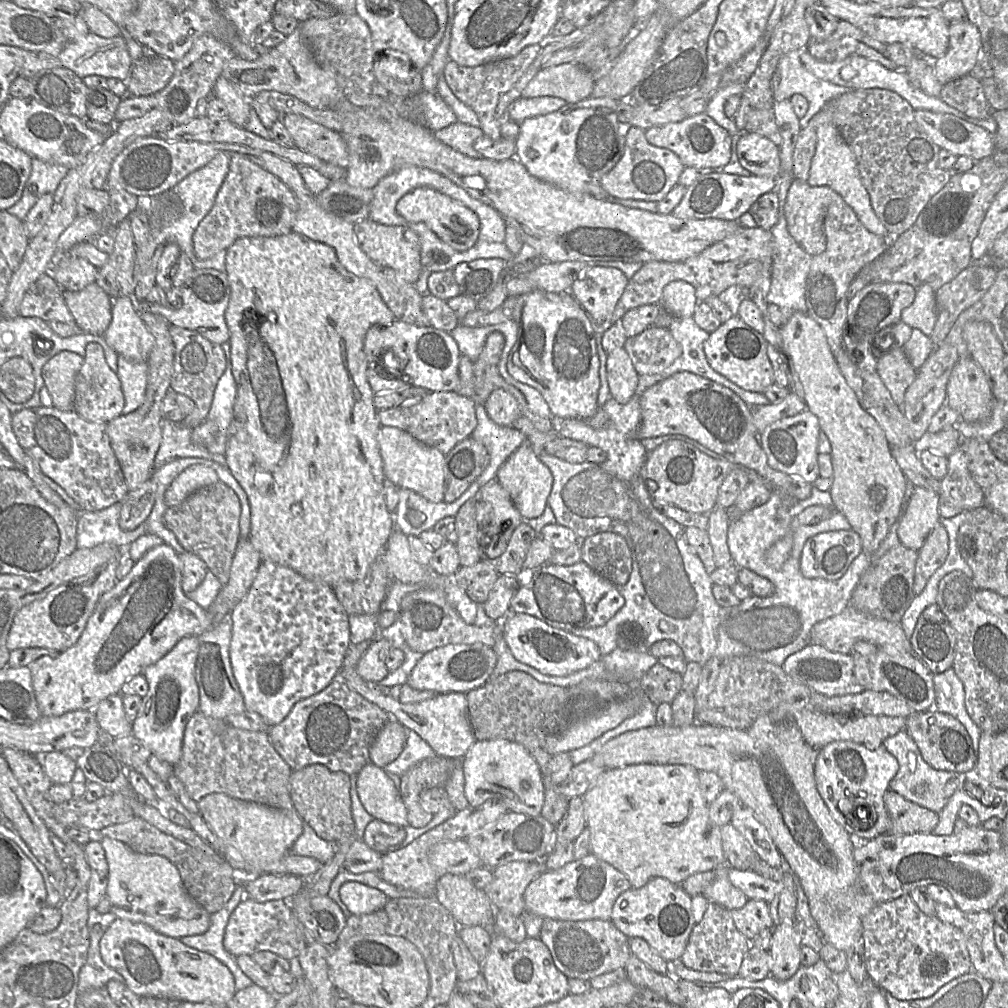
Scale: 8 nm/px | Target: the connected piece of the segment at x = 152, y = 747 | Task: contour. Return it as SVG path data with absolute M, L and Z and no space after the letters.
M183 637L166 655L143 672L149 689L142 698L138 714L132 723L132 734L141 740L152 754L171 765L175 765L181 758L186 724L199 708L200 696L195 678L198 652L198 638Z

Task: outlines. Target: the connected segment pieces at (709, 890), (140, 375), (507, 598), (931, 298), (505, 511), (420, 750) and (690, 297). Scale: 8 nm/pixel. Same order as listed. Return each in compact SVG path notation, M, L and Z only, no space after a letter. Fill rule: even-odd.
M726 863L714 868L714 880L705 888L703 895L709 902L714 902L731 911L746 905L747 896L735 887L728 878L729 867Z
M118 356L116 374L124 396L122 415L137 410L144 402L148 382L148 362L132 361Z
M501 574L488 599L483 604L485 613L495 621L502 621L510 612L510 602L521 585L522 576Z
M928 285L917 288L913 303L901 313L901 322L931 336L937 320L936 290Z
M496 479L480 488L478 498L490 503L493 507L490 535L498 530L501 523L503 524L503 529L511 529L514 531L515 528L524 521L508 492Z
M407 731L405 746L400 755L383 769L386 773L403 775L410 768L425 759L434 757L436 754L430 745L424 741L415 731Z
M674 281L665 286L660 306L675 318L693 317L699 301L695 288L685 281Z

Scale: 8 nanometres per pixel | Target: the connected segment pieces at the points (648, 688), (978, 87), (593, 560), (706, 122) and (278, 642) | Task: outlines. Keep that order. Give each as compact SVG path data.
M657 663L642 676L639 688L656 707L662 703L671 704L683 688L683 677Z
M962 76L943 85L939 99L968 117L991 117L983 87L974 76Z
M602 532L581 540L581 558L593 571L617 587L624 586L632 571L632 555L625 539Z
M705 111L680 122L648 128L645 130L645 137L650 144L673 151L685 167L721 171L731 158L732 136Z
M270 561L261 562L253 583L242 601L231 611L229 621L232 625L232 636L229 647L233 675L243 696L245 710L258 713L268 727L279 724L289 714L292 707L302 699L315 695L326 688L336 677L343 666L345 654L350 646L349 616L338 601L333 587L319 581L305 578L289 567Z

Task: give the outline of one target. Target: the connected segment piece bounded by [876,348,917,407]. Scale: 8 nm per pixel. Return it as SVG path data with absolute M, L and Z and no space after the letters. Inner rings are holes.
M904 349L892 350L878 358L876 369L896 405L902 407L905 393L917 376L917 370L910 363Z

